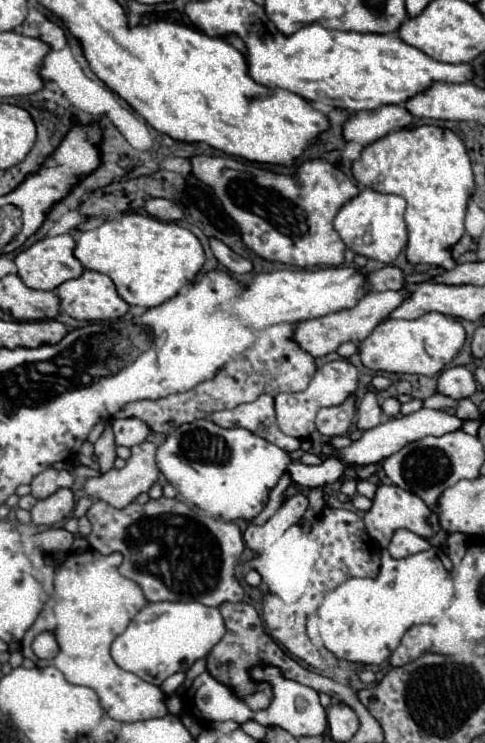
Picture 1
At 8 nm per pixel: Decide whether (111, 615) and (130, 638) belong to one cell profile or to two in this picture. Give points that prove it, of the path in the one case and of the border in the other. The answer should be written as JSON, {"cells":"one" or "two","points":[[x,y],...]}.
{"cells":"two","points":[[148,603],[144,609],[141,609],[135,615],[135,618],[129,623],[125,631],[110,646],[110,654],[113,661],[121,669],[141,677]]}

